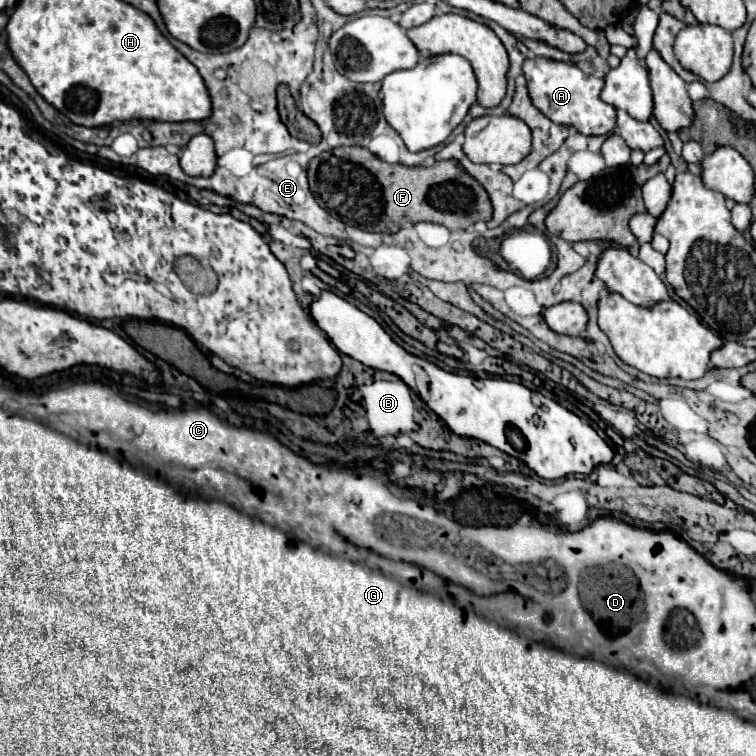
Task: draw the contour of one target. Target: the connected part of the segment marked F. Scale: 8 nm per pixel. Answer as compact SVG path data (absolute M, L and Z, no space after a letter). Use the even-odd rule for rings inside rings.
M340 146L330 152L320 154L314 158L308 166L308 180L312 194L316 196L316 202L330 212L330 216L336 216L344 220L346 224L358 226L366 232L398 232L404 224L416 224L416 222L436 222L444 224L450 230L464 230L472 226L478 220L490 220L492 218L492 202L488 192L480 182L476 182L458 160L440 160L434 166L402 166L402 164L388 164L382 162L378 156L374 156L368 148L362 146Z

